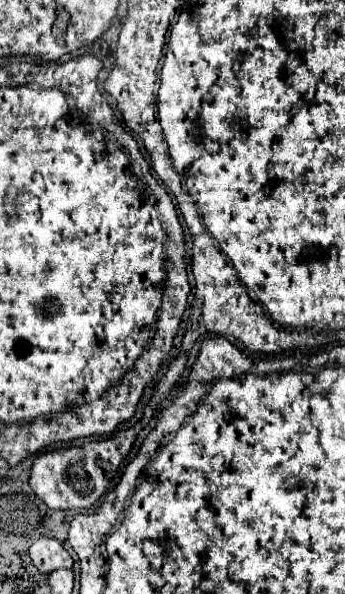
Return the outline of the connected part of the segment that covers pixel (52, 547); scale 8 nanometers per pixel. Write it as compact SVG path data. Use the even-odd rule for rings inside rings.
M41 537L31 545L29 557L31 557L33 565L45 575L55 569L61 569L61 567L69 569L73 565L73 559L63 549L63 545L57 539L47 539L47 537Z

